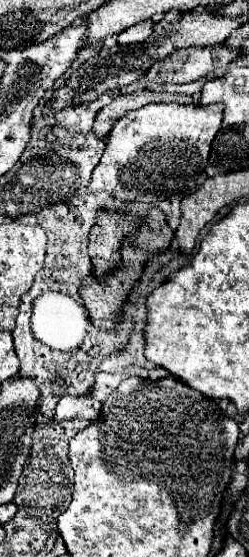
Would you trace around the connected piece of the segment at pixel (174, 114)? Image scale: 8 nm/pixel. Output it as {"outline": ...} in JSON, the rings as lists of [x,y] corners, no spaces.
{"outline":[[[154,103],[148,107],[140,107],[136,111],[128,111],[122,119],[116,121],[114,129],[108,135],[106,151],[96,165],[90,181],[92,191],[108,191],[122,201],[140,201],[148,205],[158,205],[162,199],[172,199],[176,195],[184,195],[188,189],[196,185],[200,173],[208,163],[210,145],[216,137],[222,123],[224,105],[180,105],[180,103]]]}

